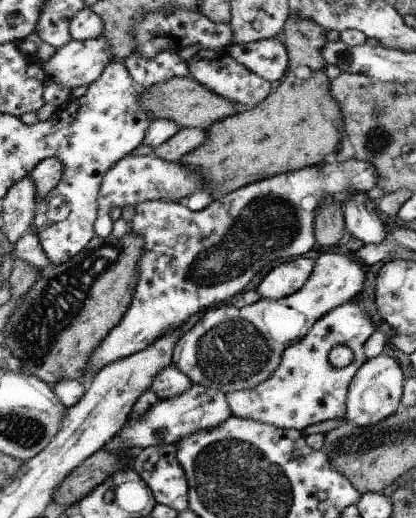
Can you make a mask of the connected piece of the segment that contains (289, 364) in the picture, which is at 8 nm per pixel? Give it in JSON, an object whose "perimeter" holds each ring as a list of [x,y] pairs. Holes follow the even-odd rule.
{"perimeter":[[[348,301],[325,314],[316,324],[307,332],[307,335],[284,349],[279,367],[259,385],[253,389],[239,390],[226,394],[226,400],[229,404],[233,416],[240,418],[251,418],[264,424],[272,425],[284,430],[295,430],[303,432],[306,427],[315,423],[320,423],[335,417],[345,418],[347,392],[354,378],[354,375],[360,370],[360,367],[367,361],[364,356],[364,343],[377,331],[376,324],[366,313],[361,303]],[[335,346],[347,346],[353,352],[353,361],[344,368],[334,368],[329,361],[330,351]]]}

